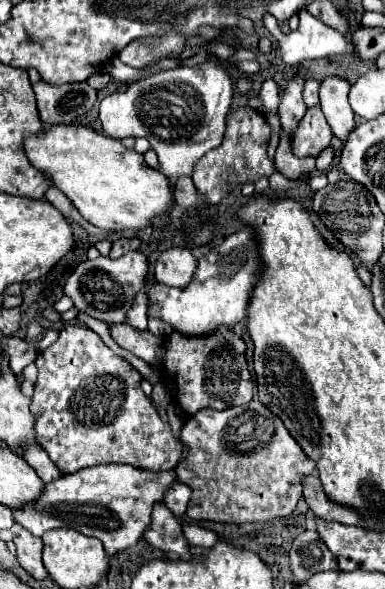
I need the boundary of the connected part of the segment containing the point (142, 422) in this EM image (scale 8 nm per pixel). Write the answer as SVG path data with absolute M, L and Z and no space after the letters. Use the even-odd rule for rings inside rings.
M67 325L59 339L39 353L39 377L31 409L37 415L37 437L63 473L101 465L129 463L147 471L171 471L181 461L181 441L159 417L141 389L141 373L115 355L97 333Z

